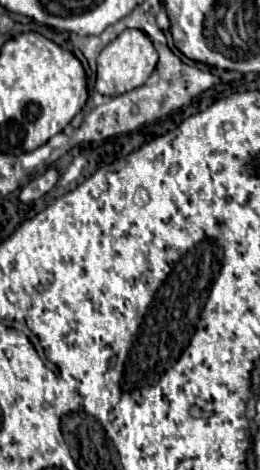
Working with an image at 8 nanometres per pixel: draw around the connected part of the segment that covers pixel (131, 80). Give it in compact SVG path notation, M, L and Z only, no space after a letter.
M123 30L113 42L109 42L97 58L97 84L95 90L105 96L117 96L143 86L157 64L157 50L153 48L147 34L141 30Z

